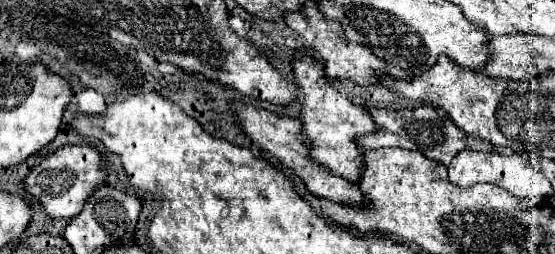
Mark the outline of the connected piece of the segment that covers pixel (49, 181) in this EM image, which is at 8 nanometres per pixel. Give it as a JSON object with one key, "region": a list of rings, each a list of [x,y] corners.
{"region":[[[66,145],[42,159],[24,179],[24,189],[38,199],[50,217],[74,217],[82,211],[92,191],[106,179],[106,169],[100,165],[100,153],[90,145]]]}

